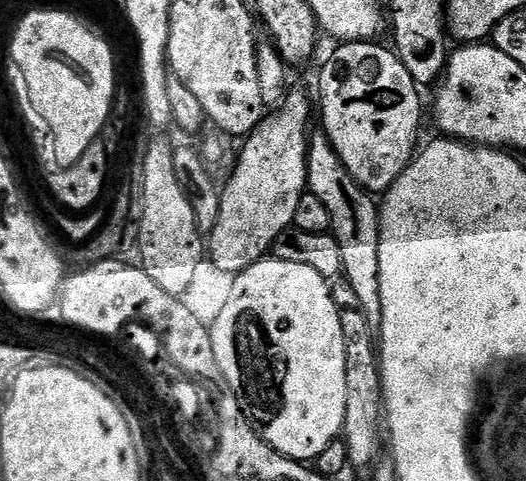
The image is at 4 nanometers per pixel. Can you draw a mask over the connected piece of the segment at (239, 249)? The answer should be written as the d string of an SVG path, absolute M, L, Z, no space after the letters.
M291 88L282 104L262 118L249 137L241 142L238 162L230 173L226 185L221 186L220 215L216 227L208 235L208 260L220 271L235 275L263 260L273 250L276 239L291 228L300 199L308 191L306 184L306 150L310 125L310 101L300 90Z

